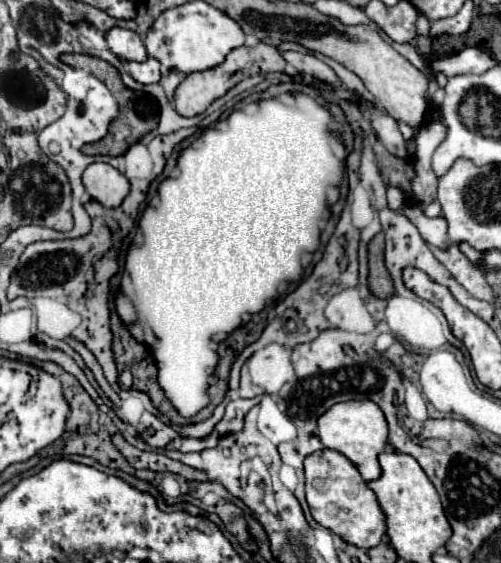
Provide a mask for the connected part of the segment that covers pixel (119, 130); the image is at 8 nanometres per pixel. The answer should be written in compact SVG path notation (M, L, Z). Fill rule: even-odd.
M64 55L62 57L64 63L68 63L70 67L74 69L82 69L86 73L92 73L94 77L98 77L108 89L110 93L116 97L116 101L120 103L120 115L118 119L114 119L114 123L110 125L110 133L108 137L104 137L104 141L96 141L96 143L90 143L90 145L84 145L84 153L86 155L110 155L110 157L118 157L118 155L124 155L126 149L130 145L134 145L136 141L140 141L144 135L148 135L150 131L154 131L158 127L158 105L156 105L156 99L154 99L154 107L152 107L152 99L148 99L146 95L142 93L136 93L132 89L128 89L122 79L120 79L120 73L116 67L112 67L110 63L98 59L98 57L92 57L92 55ZM154 113L154 115L152 115Z

